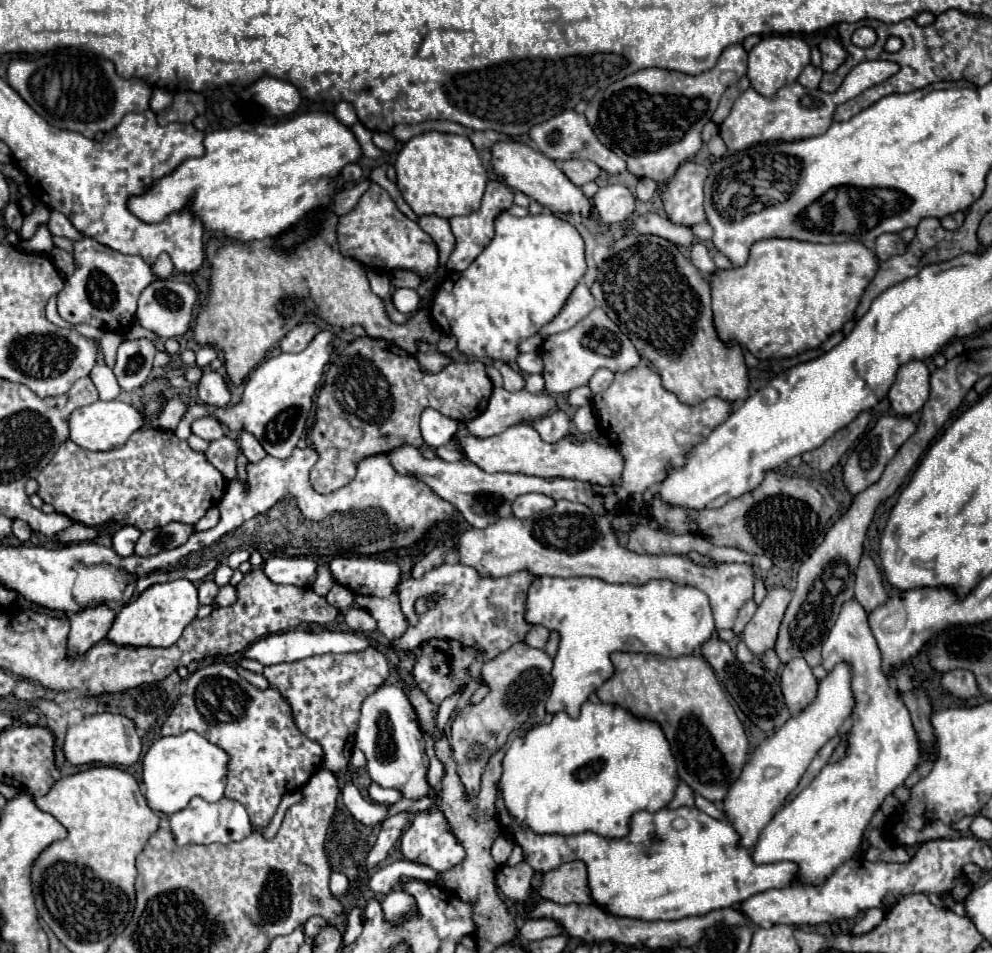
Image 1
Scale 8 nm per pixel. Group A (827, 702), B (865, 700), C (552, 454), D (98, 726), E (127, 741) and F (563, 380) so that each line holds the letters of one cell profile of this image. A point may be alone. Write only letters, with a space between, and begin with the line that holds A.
A
B
C
D E
F

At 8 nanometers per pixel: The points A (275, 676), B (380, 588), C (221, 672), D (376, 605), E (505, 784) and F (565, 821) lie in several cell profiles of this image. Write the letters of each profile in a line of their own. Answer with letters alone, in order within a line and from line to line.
A
B
C
D
E F

